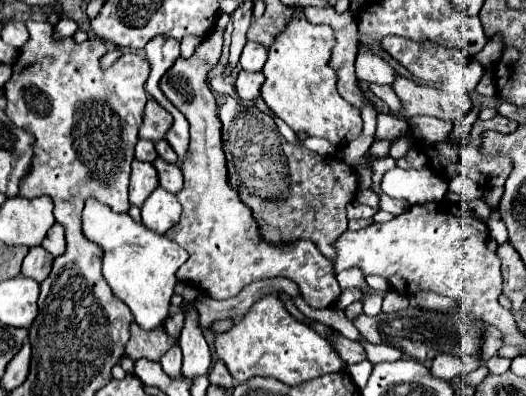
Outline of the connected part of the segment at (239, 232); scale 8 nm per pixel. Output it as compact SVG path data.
M214 31L212 35L208 35L206 41L202 41L202 45L194 51L192 57L184 59L182 55L176 59L176 63L172 65L172 69L168 69L168 73L164 73L164 77L160 79L160 89L166 95L166 99L176 105L176 109L188 119L190 123L190 149L188 149L188 157L182 165L182 173L184 173L184 189L178 193L178 201L182 203L182 217L178 221L178 225L174 225L166 237L174 243L178 243L180 247L184 247L188 251L188 261L178 269L178 279L182 283L190 283L194 287L204 287L208 289L208 295L212 299L228 299L234 297L236 293L242 291L244 285L258 281L258 279L266 279L266 277L288 277L294 279L300 287L302 299L306 303L310 303L312 307L330 307L336 303L336 299L340 297L340 285L336 281L336 273L332 263L318 251L318 247L310 241L294 241L288 245L270 245L266 241L260 239L258 233L258 225L250 213L248 207L244 207L244 203L238 201L236 191L228 185L226 181L226 169L224 169L224 153L222 153L222 139L220 139L220 119L218 119L218 105L216 105L216 97L210 89L208 83L208 73L218 65L220 59L220 51L222 51L222 31Z

